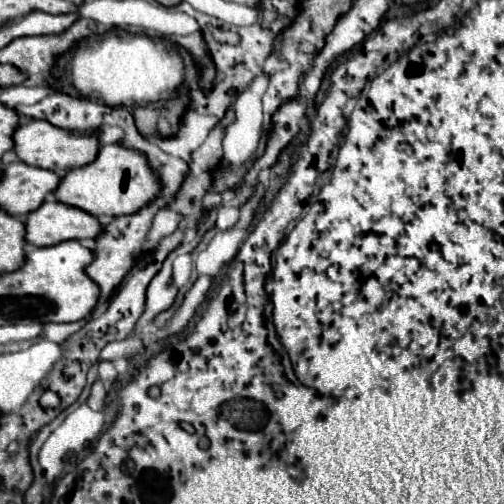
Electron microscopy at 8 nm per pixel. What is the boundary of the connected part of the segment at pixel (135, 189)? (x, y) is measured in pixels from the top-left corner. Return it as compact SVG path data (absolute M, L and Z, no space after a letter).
M103 145L97 159L83 169L73 169L63 177L55 197L61 203L79 207L91 215L133 215L161 193L161 183L145 153L123 145Z

